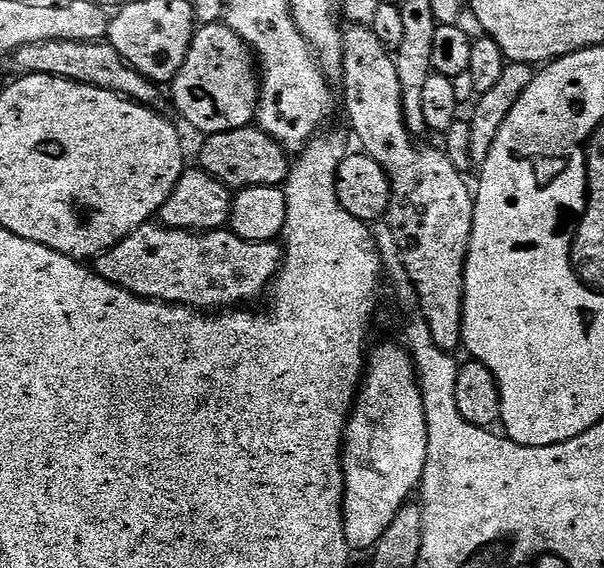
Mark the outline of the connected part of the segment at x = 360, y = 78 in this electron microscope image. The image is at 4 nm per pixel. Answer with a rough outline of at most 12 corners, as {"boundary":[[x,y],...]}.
{"boundary":[[342,34],[346,113],[390,180],[436,347],[462,345],[475,194],[408,131],[393,56]]}

